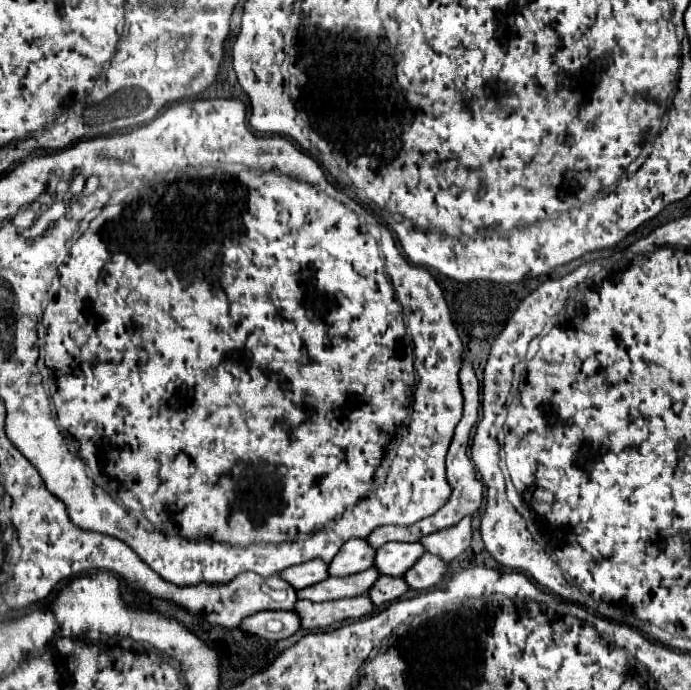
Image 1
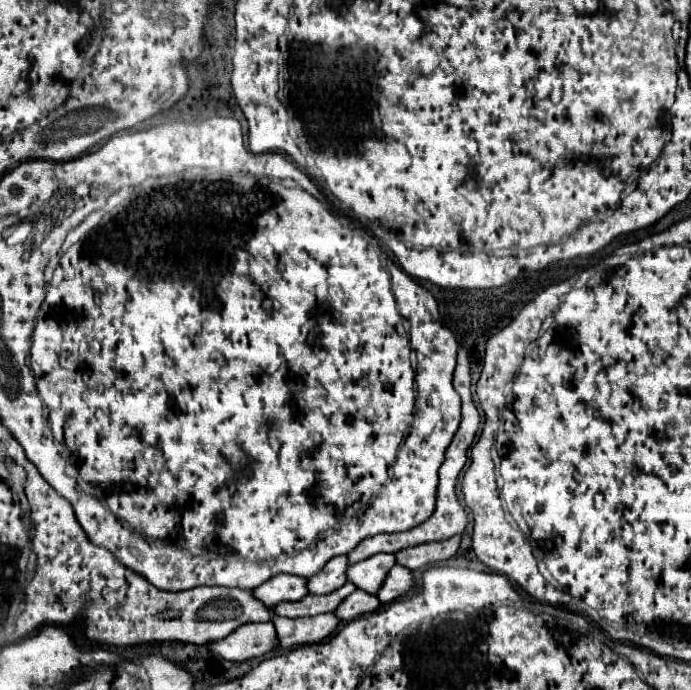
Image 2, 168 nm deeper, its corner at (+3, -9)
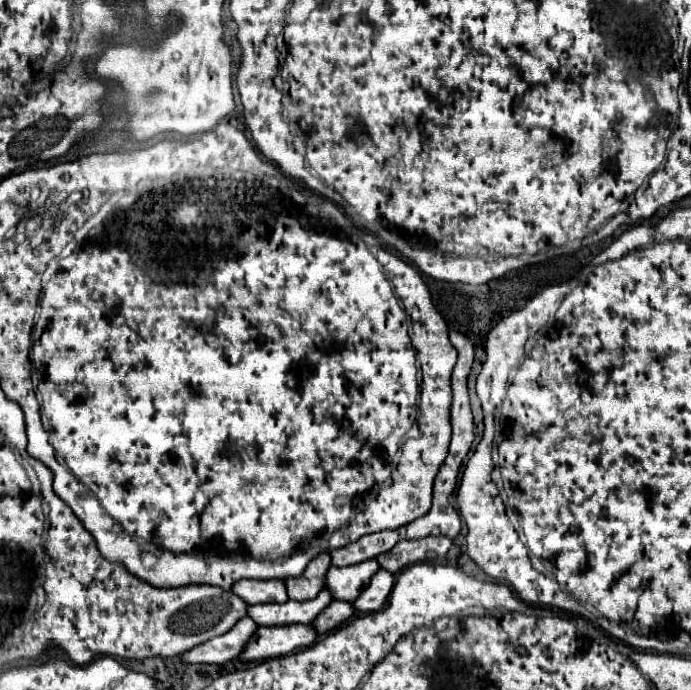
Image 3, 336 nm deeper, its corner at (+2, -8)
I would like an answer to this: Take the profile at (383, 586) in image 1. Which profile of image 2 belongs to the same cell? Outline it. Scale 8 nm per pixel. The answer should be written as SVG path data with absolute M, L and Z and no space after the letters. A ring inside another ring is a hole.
M355 590L349 598L345 598L345 602L341 602L341 606L339 606L339 610L335 610L335 614L343 622L349 622L349 620L359 618L361 614L377 612L379 608L381 608L381 602L375 594L369 594L365 590Z

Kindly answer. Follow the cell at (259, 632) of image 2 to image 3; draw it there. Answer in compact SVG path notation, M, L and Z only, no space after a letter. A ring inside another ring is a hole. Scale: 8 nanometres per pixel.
M242 617L228 633L214 637L194 649L190 649L188 653L182 655L182 663L216 663L216 665L224 665L228 661L234 661L242 649L244 643L254 635L254 629L258 629L254 625L254 621L250 621L250 617Z

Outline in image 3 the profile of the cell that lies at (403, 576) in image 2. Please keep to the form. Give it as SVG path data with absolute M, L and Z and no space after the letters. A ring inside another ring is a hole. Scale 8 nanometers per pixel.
M376 571L374 577L370 579L370 583L366 585L366 589L362 589L362 593L358 595L356 601L352 601L352 607L356 611L362 611L362 613L368 613L368 611L374 611L374 609L380 609L390 593L394 585L394 577L392 573L382 573Z

